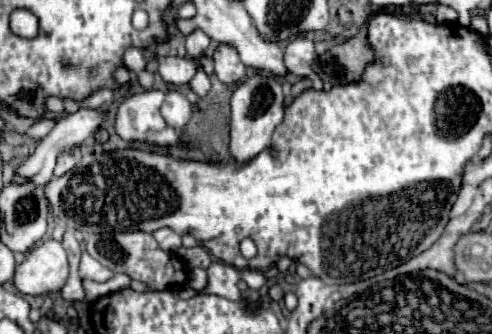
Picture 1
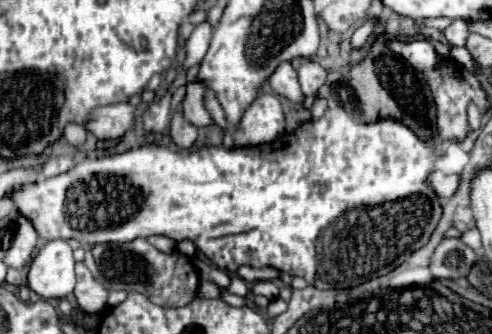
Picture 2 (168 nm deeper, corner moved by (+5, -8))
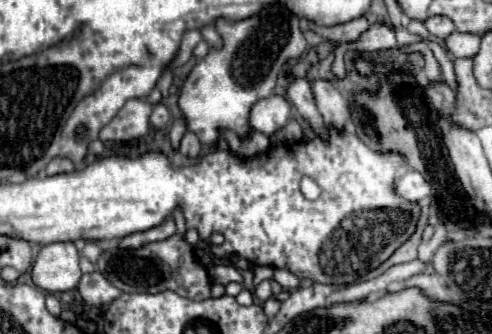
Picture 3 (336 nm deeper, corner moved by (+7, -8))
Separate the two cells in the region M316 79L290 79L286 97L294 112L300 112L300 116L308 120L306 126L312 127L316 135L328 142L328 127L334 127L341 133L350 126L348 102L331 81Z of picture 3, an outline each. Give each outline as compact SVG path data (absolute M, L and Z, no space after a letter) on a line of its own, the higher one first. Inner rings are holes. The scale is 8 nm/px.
M316 77L316 79L312 78L311 80L316 107L323 116L325 125L334 127L341 133L350 126L348 102L342 98L342 94L331 84L331 81L319 77Z
M292 78L290 80L286 97L293 106L294 112L296 114L300 112L300 116L304 120L308 120L305 123L306 126L312 127L316 135L322 138L324 142L328 142L329 130L324 123L323 116L318 111L318 107L316 107L310 78Z

